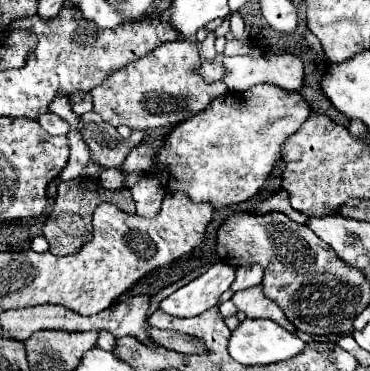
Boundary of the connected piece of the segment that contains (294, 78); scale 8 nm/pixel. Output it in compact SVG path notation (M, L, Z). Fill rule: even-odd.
M293 54L279 56L225 56L225 84L231 92L243 92L255 84L273 84L289 92L299 92L305 80L303 62Z

